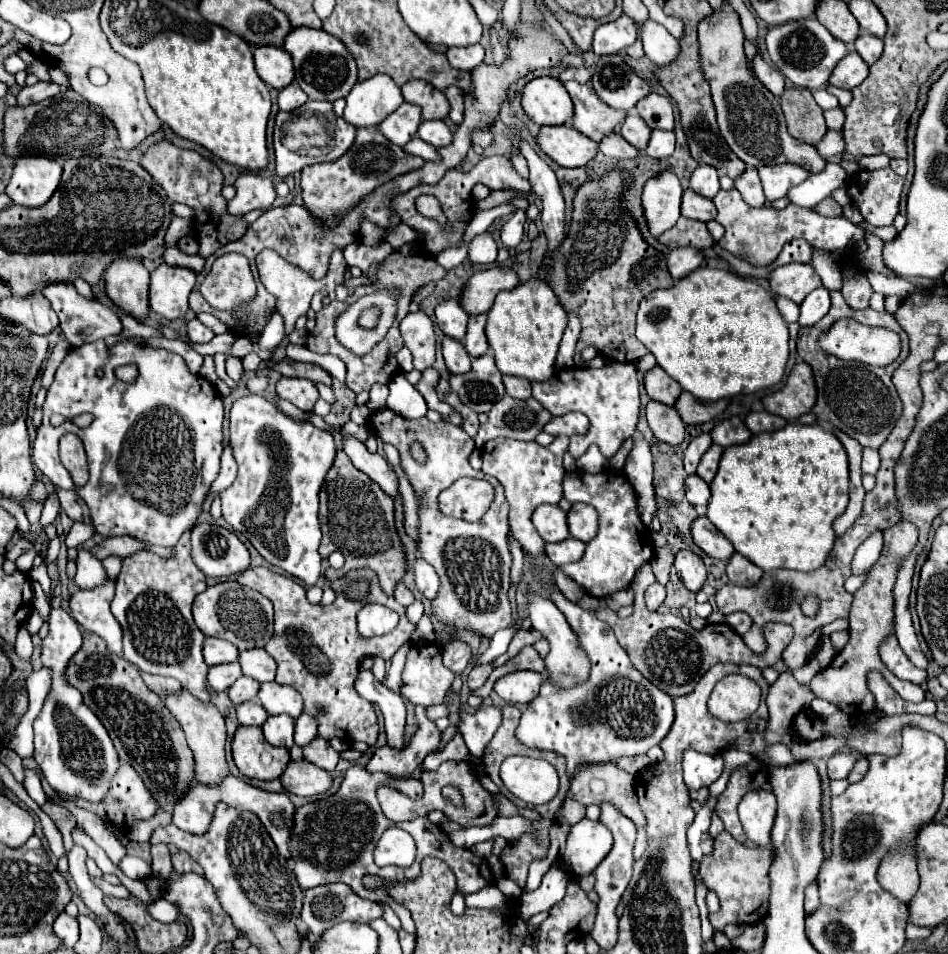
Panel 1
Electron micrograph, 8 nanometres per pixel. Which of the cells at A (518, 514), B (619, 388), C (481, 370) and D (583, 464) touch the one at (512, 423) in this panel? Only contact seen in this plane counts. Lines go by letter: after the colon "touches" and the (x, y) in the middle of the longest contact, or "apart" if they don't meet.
A: touches (507, 437)
B: touches (543, 406)
C: touches (496, 402)
D: apart

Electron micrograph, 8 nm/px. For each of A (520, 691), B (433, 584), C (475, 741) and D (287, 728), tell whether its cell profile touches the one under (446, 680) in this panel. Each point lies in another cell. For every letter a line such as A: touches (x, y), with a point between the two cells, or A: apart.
A: apart
B: apart
C: apart
D: apart

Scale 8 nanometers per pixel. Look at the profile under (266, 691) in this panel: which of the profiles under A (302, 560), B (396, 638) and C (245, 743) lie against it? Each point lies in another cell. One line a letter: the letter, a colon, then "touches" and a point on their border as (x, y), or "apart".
A: apart
B: touches (295, 690)
C: apart

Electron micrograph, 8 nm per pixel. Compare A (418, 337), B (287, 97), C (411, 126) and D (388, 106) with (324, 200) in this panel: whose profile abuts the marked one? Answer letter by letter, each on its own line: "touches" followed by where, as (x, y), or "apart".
A: apart
B: apart
C: touches (388, 138)
D: touches (367, 126)

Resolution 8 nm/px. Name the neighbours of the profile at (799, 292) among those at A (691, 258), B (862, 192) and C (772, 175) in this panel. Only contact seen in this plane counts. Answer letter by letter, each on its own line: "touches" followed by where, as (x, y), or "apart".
A: apart
B: apart
C: apart

